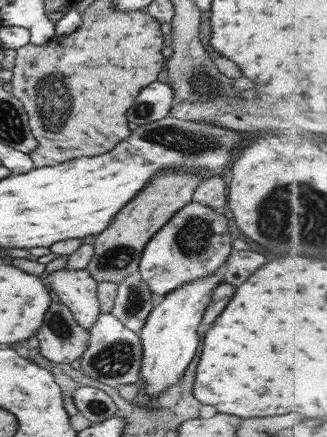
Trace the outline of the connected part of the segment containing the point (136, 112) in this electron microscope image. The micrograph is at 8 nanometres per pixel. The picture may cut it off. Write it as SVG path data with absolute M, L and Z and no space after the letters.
M153 81L138 91L132 107L126 111L126 121L144 125L162 119L175 102L172 88L168 84Z

